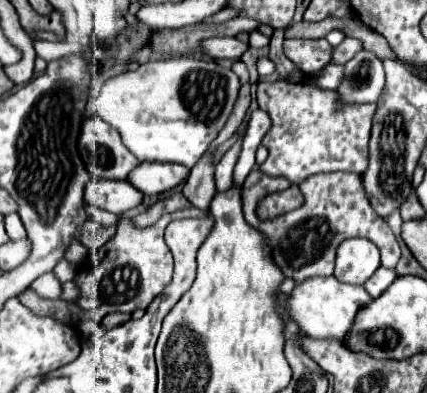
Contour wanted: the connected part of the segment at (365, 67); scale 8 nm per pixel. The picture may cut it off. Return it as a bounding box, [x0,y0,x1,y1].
[337,51,383,103]

